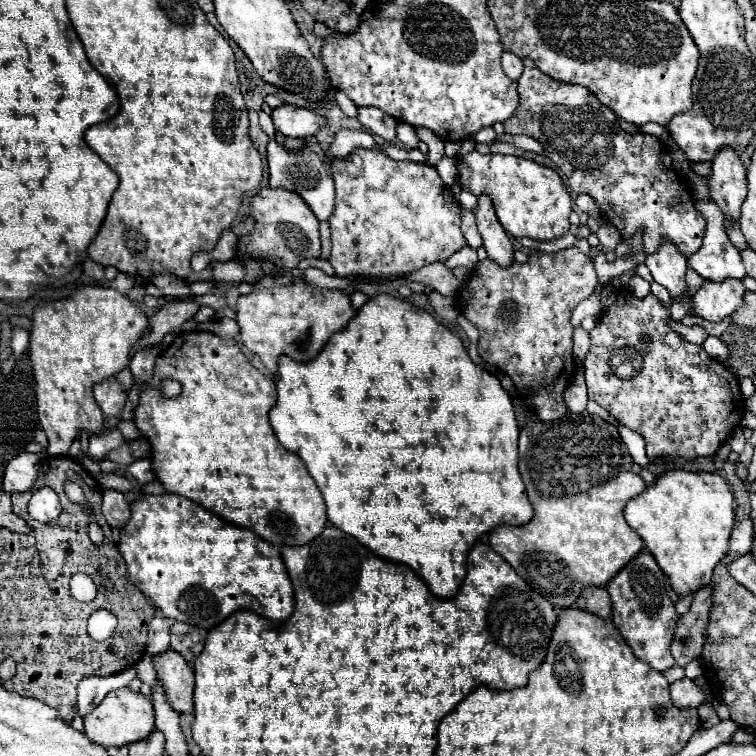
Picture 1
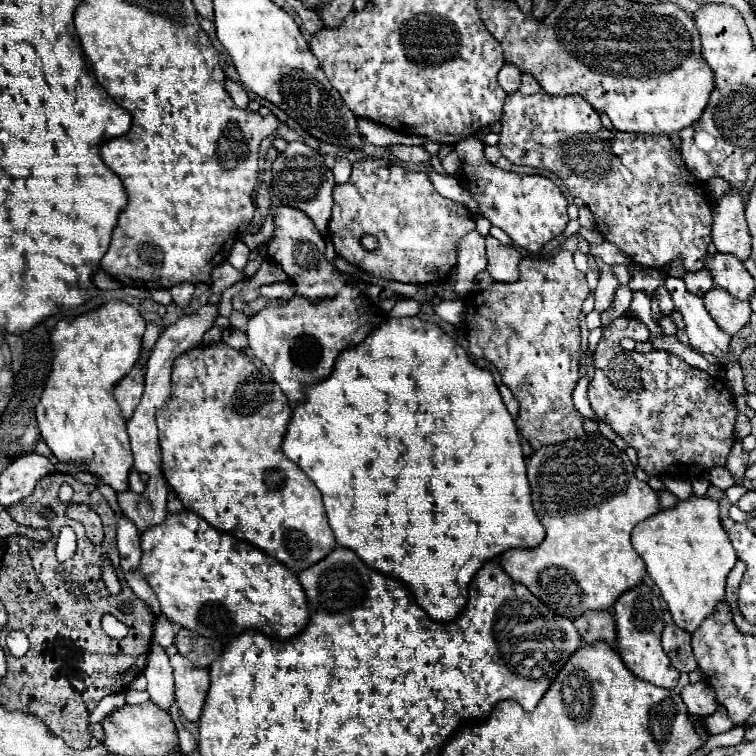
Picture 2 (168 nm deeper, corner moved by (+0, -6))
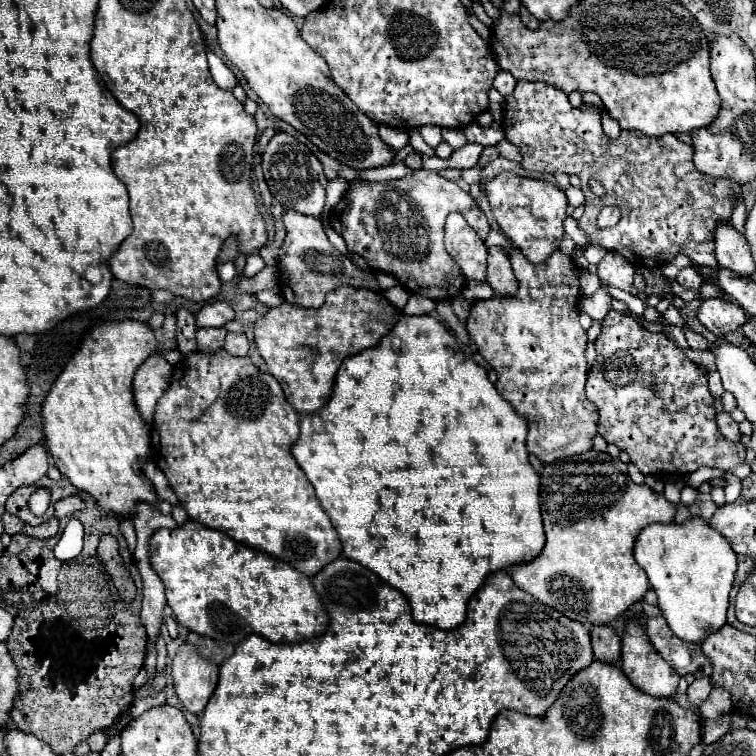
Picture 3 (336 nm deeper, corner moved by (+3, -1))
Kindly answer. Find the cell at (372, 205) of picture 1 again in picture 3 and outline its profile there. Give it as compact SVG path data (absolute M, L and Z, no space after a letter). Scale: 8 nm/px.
M415 171L397 181L351 183L351 191L333 207L331 227L345 239L347 249L367 261L369 269L393 275L407 291L433 301L451 301L465 287L465 275L443 245L443 227L449 213L461 213L481 239L491 231L485 213L473 197L437 171Z

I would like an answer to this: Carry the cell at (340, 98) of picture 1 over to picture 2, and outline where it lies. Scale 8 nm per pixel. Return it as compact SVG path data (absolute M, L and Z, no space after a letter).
M358 118L358 128L364 134L364 138L368 142L372 142L374 146L392 146L392 144L418 144L422 146L426 142L426 138L422 136L412 136L412 134L398 134L378 122L366 120L366 118Z

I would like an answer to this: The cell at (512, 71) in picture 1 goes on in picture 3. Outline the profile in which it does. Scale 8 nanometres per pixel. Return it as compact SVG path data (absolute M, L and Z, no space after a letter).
M499 71L497 73L497 77L495 77L495 83L493 83L493 87L503 95L503 97L507 97L513 89L515 89L515 77L509 73L509 71Z

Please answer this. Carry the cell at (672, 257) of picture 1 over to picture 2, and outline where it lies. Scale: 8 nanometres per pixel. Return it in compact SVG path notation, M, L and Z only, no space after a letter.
M668 276L664 280L666 290L670 292L672 300L674 300L674 308L682 314L684 324L686 324L686 334L688 340L694 348L698 348L700 352L708 352L718 356L720 364L724 364L724 354L728 350L728 342L730 336L724 334L716 322L710 318L708 310L704 308L704 302L700 296L688 292L688 288L684 286L682 278L674 278Z

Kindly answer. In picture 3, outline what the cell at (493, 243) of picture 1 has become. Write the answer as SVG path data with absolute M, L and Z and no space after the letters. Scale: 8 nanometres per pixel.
M489 247L487 283L493 287L495 295L513 295L517 291L517 279L501 247Z

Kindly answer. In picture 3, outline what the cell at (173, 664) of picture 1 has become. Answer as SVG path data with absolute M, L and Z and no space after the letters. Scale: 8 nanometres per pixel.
M183 643L173 659L171 669L179 701L195 715L203 713L213 689L217 687L219 667L213 661L201 657L193 645Z

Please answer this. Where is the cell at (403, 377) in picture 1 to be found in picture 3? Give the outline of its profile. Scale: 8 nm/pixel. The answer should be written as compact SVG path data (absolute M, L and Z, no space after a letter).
M403 315L403 317L399 319L399 323L393 327L393 331L391 331L387 337L383 337L381 343L379 343L377 347L365 349L363 353L359 353L359 355L355 355L355 357L349 357L349 359L345 359L345 361L341 363L339 373L337 373L337 377L335 377L333 395L331 395L329 405L323 407L319 412L312 414L311 417L305 415L305 417L301 419L301 437L299 437L299 441L291 447L291 453L293 453L295 461L299 463L299 467L301 467L303 473L307 475L307 479L313 483L315 493L317 493L317 499L321 501L321 505L323 505L323 509L327 511L327 515L329 515L329 519L331 519L335 531L339 533L339 539L341 539L341 545L343 545L343 555L345 555L347 559L351 559L351 561L357 561L357 563L365 565L367 569L371 569L373 573L377 573L387 585L393 585L395 589L399 589L401 593L405 593L405 597L407 597L407 601L409 601L409 605L411 605L413 621L423 623L423 625L433 625L433 627L445 629L445 631L457 629L457 625L461 625L461 621L465 621L465 611L467 611L469 597L485 583L485 577L487 577L489 573L497 573L497 569L505 569L505 567L529 563L529 561L533 561L533 559L541 553L541 549L545 547L545 537L543 537L545 533L543 533L543 521L541 521L541 503L539 503L539 485L541 485L541 483L539 483L537 471L535 471L535 469L531 467L531 463L529 463L529 453L527 453L527 447L525 447L527 423L525 423L525 419L523 419L521 415L517 415L517 411L497 393L495 385L487 379L487 371L485 371L483 367L479 367L477 363L475 363L475 365L463 365L465 361L473 361L473 359L467 359L467 357L463 355L463 351L461 351L459 345L457 345L457 339L445 329L445 325L443 325L441 321L437 321L437 319L431 317L431 315L417 315L417 317Z

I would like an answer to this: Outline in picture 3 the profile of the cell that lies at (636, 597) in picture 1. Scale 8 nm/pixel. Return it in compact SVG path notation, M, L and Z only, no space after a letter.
M627 615L627 625L625 625L625 635L621 637L621 671L627 675L627 679L641 689L643 693L649 693L651 697L673 697L679 685L679 675L671 669L671 665L657 655L657 651L653 649L653 645L647 641L641 623Z

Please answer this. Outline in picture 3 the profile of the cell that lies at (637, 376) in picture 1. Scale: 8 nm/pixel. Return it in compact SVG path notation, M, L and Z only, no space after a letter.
M609 311L603 319L603 331L595 341L597 359L587 375L587 399L599 407L599 435L617 445L629 455L635 467L643 475L655 475L661 479L689 475L699 467L715 467L729 471L735 465L745 463L745 447L733 445L719 433L715 423L715 399L709 395L707 377L699 365L689 361L687 355L663 333L649 333L633 317Z

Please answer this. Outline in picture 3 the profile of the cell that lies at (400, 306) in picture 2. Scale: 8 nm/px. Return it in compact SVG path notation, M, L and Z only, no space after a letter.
M411 295L407 305L403 307L403 313L405 315L421 315L421 313L431 313L435 309L435 303L427 297L421 297L421 295Z

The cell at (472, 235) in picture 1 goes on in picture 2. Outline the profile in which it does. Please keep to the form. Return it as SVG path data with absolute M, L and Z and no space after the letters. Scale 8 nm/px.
M478 230L468 232L458 244L458 274L455 276L454 290L458 297L468 294L474 287L478 272L486 268L484 236Z

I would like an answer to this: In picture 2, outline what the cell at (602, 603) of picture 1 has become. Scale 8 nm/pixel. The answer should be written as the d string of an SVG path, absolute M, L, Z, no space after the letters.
M588 610L582 614L582 618L574 620L574 626L586 644L604 640L614 646L616 642L616 622L608 610Z

